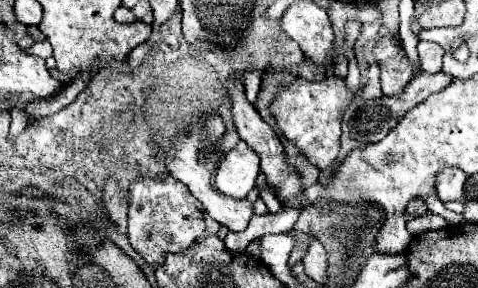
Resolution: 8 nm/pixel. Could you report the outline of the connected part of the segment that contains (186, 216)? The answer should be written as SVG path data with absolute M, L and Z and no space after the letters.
M174 177L136 179L130 183L128 199L128 239L136 253L144 257L150 267L162 265L166 253L180 253L204 235L202 203Z

